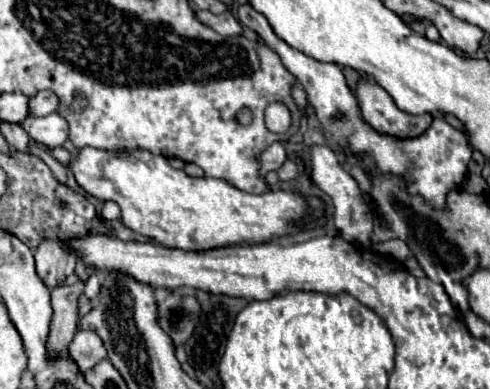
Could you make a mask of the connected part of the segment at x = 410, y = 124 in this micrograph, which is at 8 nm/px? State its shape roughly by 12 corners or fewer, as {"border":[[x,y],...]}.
{"border":[[372,79],[354,95],[374,131],[398,139],[422,135],[434,119],[400,111]]}

